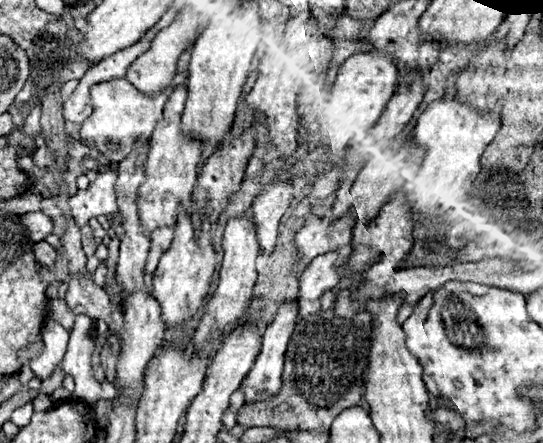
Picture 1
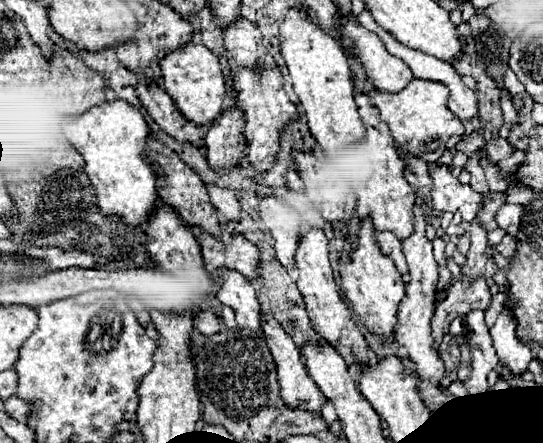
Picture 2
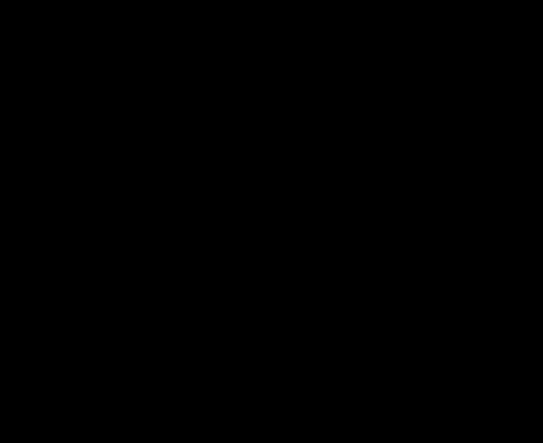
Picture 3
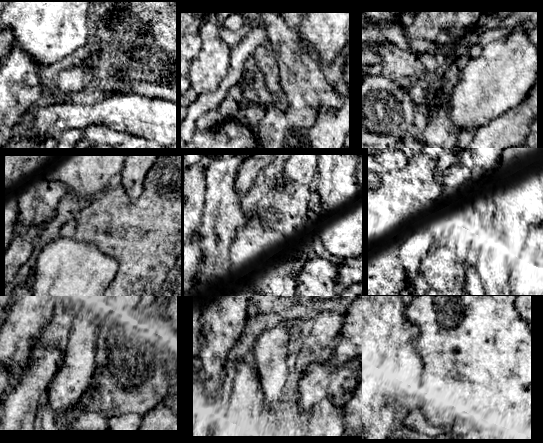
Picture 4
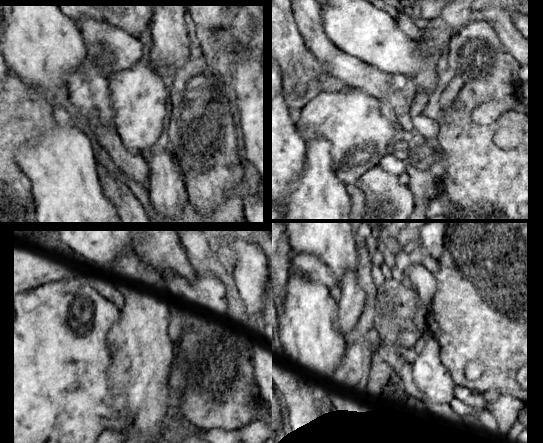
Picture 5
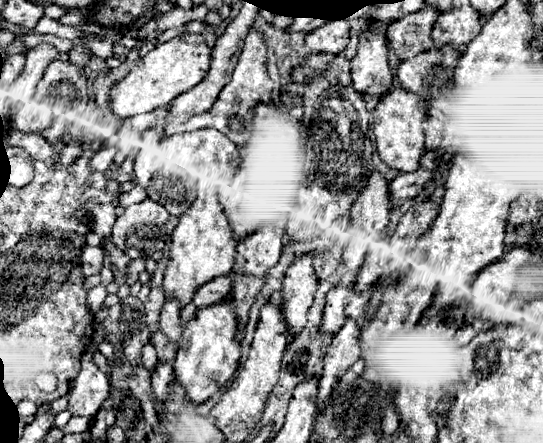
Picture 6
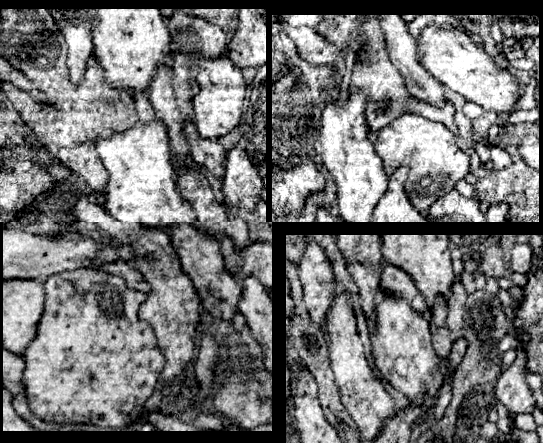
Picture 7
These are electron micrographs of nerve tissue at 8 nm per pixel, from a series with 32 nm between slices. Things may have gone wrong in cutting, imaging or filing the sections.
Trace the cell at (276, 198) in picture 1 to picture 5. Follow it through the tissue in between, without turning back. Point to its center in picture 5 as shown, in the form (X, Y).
(252, 274)

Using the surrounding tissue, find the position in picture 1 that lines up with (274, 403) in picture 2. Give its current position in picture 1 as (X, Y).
(289, 392)

